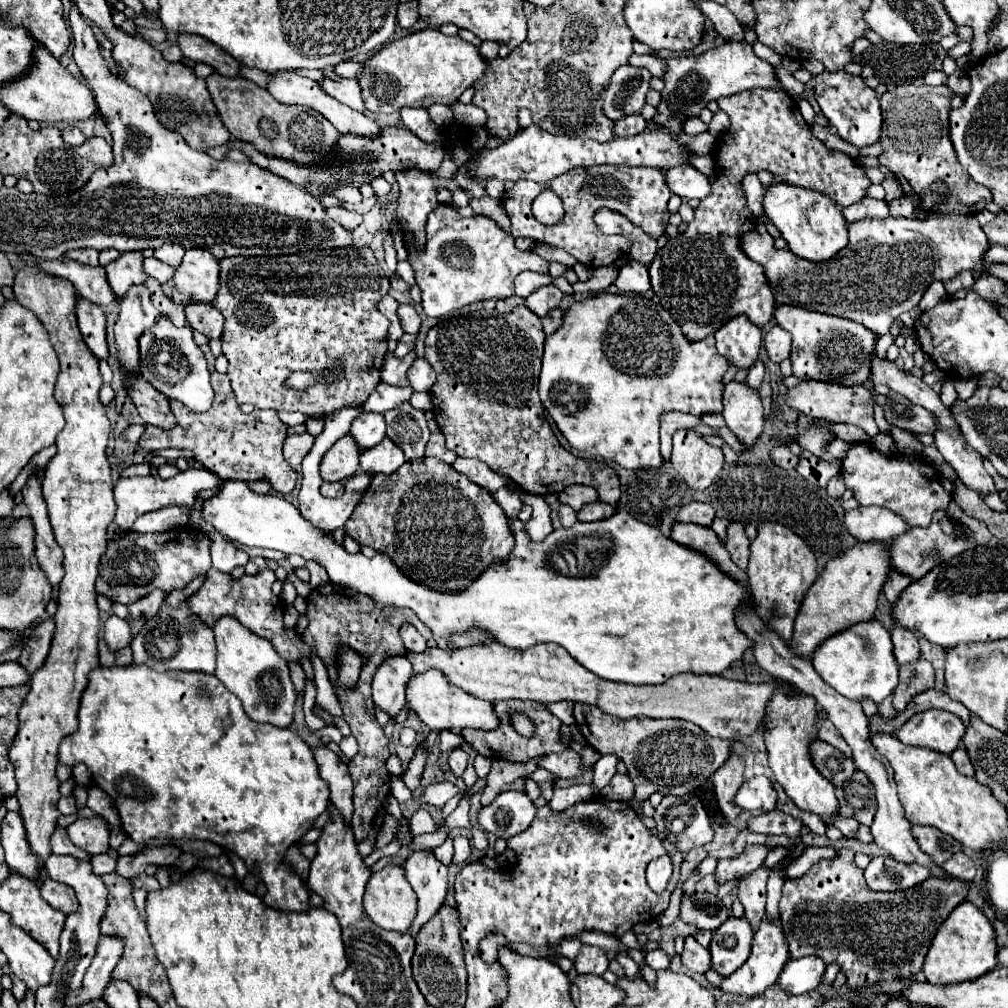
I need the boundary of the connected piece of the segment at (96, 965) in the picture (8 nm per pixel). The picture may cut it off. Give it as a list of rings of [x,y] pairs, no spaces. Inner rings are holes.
[[[100,935],[96,957],[92,959],[90,967],[86,969],[84,983],[78,991],[71,991],[64,997],[65,1005],[84,1005],[94,999],[102,999],[104,987],[110,981],[114,967],[118,965],[124,951],[124,941],[112,935]]]

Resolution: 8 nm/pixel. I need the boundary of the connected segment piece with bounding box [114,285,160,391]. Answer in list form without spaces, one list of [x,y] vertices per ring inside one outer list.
[[[134,285],[126,295],[124,301],[120,301],[120,317],[114,325],[114,337],[116,337],[116,351],[118,351],[118,361],[120,361],[120,377],[124,383],[124,391],[126,385],[132,377],[140,375],[140,353],[138,353],[138,339],[152,329],[152,325],[160,319],[160,313],[154,309],[154,305],[150,303],[150,295],[148,289],[144,285]]]

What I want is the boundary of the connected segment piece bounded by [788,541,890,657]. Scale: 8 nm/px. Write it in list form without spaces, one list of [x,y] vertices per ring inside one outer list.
[[[858,541],[842,555],[830,559],[814,585],[806,591],[794,623],[794,637],[788,647],[794,653],[806,657],[812,655],[816,645],[820,645],[826,637],[832,637],[854,623],[870,621],[874,617],[878,595],[884,587],[884,581],[888,579],[888,573],[890,545],[882,541]]]

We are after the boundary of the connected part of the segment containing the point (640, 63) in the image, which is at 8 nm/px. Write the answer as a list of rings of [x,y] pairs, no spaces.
[[[634,53],[634,55],[628,59],[628,63],[634,65],[634,67],[646,67],[646,69],[648,69],[652,75],[656,75],[656,77],[662,77],[662,73],[664,73],[664,61],[652,57],[652,55],[636,55],[636,53]]]

